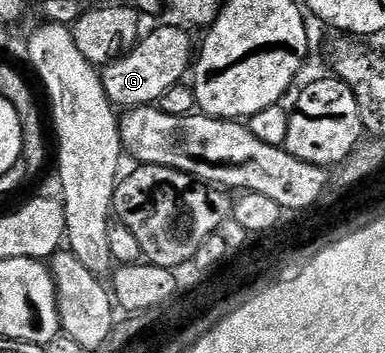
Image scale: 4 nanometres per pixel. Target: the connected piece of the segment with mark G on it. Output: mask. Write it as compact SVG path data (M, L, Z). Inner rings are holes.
M185 26L158 27L141 36L129 52L101 68L104 93L118 109L149 107L157 104L166 91L181 84L196 59L196 43L190 40L191 32Z

